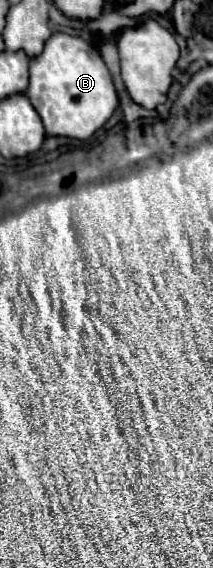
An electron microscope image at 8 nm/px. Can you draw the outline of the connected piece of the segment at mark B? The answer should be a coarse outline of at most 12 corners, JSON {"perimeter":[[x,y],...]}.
{"perimeter":[[54,33],[26,97],[46,135],[90,139],[118,107],[98,49]]}

